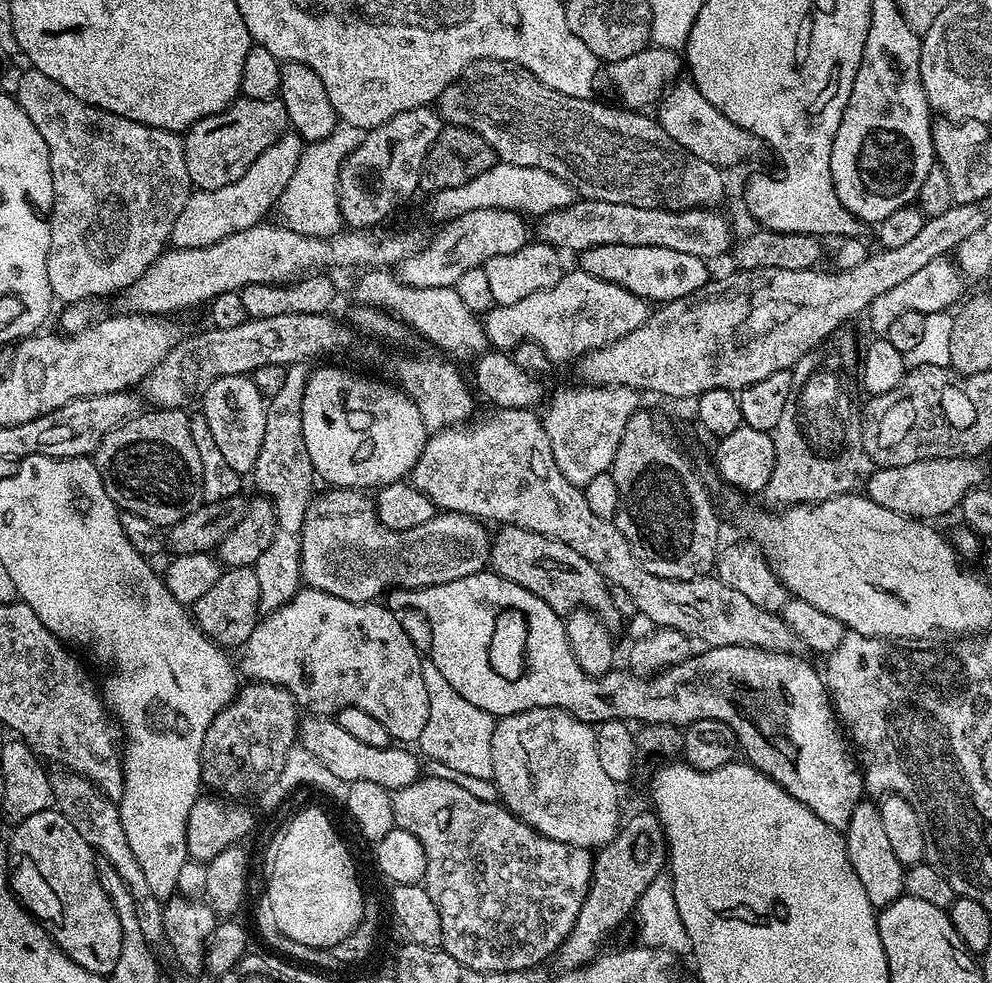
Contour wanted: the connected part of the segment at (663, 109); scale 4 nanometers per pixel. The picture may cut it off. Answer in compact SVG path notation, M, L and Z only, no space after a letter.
M681 78L665 91L659 101L660 116L658 123L678 146L690 150L694 158L702 158L702 162L715 164L721 170L732 168L735 164L740 164L743 160L748 160L751 156L756 156L762 150L761 140L754 134L742 130L742 126L734 126L726 114L722 114L702 94L697 90L691 79Z

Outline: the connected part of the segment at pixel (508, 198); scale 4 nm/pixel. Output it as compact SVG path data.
M498 162L486 170L486 174L478 174L478 178L462 182L462 186L431 193L428 212L439 222L453 220L470 210L510 210L525 218L539 218L554 210L562 210L577 199L570 184L548 170Z

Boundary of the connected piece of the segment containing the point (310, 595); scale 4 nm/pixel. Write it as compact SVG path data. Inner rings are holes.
M301 587L300 591L294 594L294 598L290 603L283 604L281 608L265 615L257 623L256 629L252 631L250 638L246 638L246 642L242 646L244 657L241 658L240 664L238 660L239 671L243 675L245 672L249 681L272 683L277 684L278 687L284 687L295 697L296 703L301 709L306 710L306 708L309 708L312 711L309 713L315 714L320 718L331 717L343 708L358 706L358 710L366 710L366 714L374 714L374 718L378 718L378 722L382 722L382 726L386 726L386 730L392 735L393 741L399 742L404 746L415 745L420 739L422 730L426 730L426 718L430 718L430 698L426 694L426 682L422 682L422 653L416 649L415 642L408 637L408 632L404 629L403 622L390 609L383 608L382 605L383 603L380 602L355 604L346 598L334 598L334 594L326 594L317 588Z

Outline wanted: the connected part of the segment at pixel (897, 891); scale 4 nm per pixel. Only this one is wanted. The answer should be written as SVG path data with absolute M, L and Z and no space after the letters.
M865 798L858 806L854 806L854 814L850 814L850 822L843 829L842 835L850 866L854 866L854 874L858 874L858 882L862 882L862 887L866 889L866 898L870 898L875 908L879 910L890 906L890 902L904 895L905 865L900 864L894 855L882 827L882 814L871 799Z

